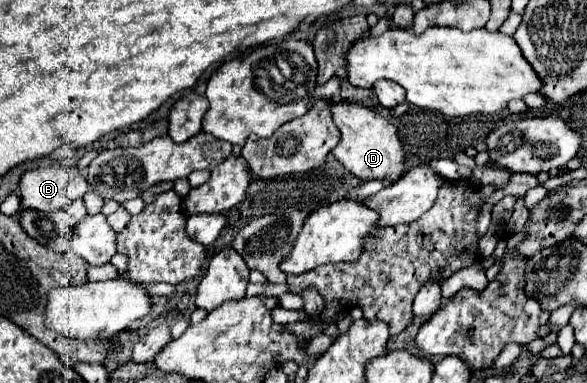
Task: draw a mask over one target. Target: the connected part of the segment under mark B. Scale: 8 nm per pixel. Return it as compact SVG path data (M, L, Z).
M49 166L25 172L19 180L21 206L39 212L55 212L81 198L89 190L77 168Z

